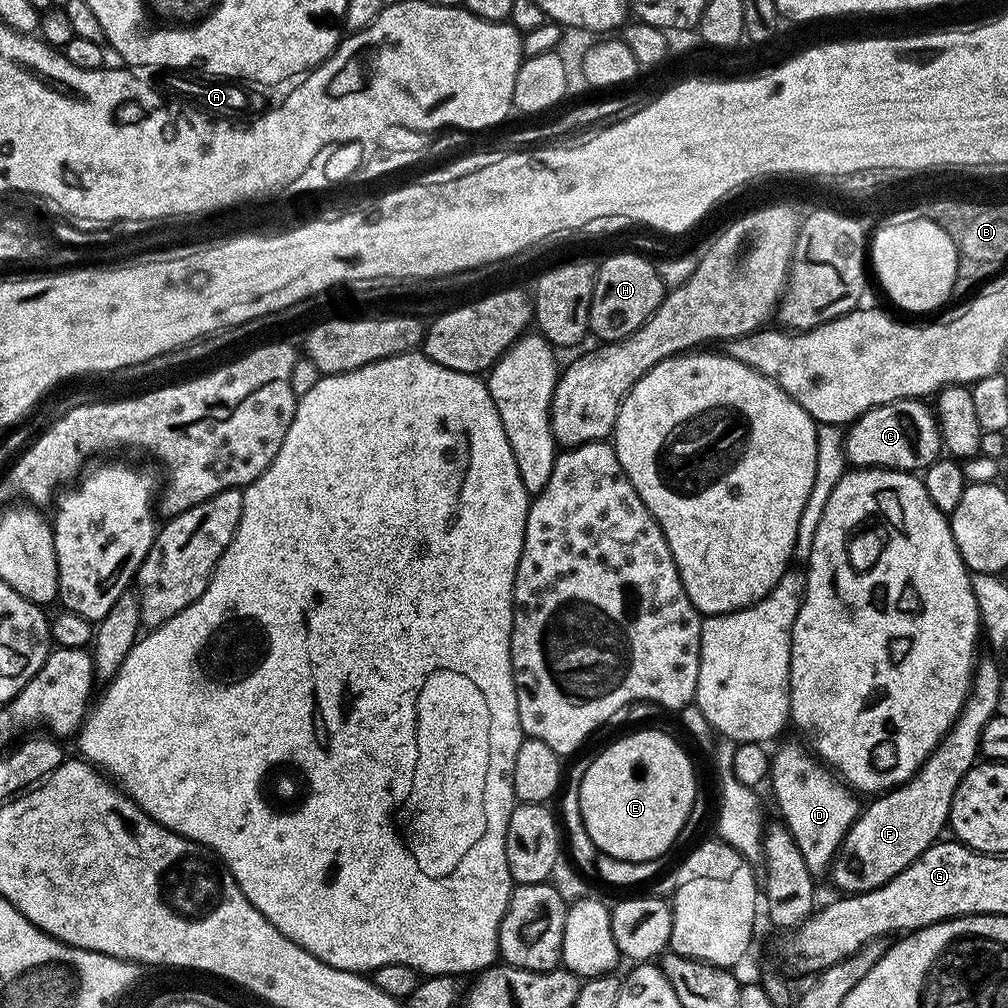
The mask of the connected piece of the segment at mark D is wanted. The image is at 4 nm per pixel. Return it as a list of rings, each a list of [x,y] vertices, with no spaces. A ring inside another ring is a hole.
[[[784,744],[770,756],[770,785],[780,807],[779,819],[796,841],[806,866],[813,874],[827,873],[840,843],[862,811],[857,793],[837,773],[821,762],[807,747]]]

